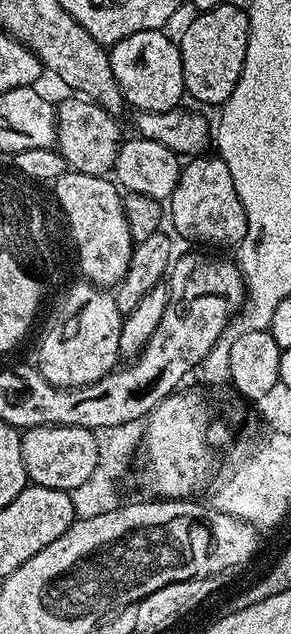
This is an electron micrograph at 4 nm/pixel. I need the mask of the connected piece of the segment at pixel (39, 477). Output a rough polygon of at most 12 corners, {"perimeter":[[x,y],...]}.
{"perimeter":[[29,427],[35,486],[70,492],[98,465],[87,427]]}

